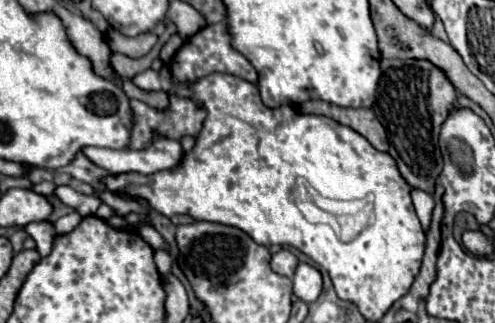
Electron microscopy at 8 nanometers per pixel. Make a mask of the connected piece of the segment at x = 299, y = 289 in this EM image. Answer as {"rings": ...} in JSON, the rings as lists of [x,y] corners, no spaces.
{"rings":[[[300,263],[294,273],[294,295],[306,303],[318,299],[322,291],[322,275],[316,267],[308,263]]]}

